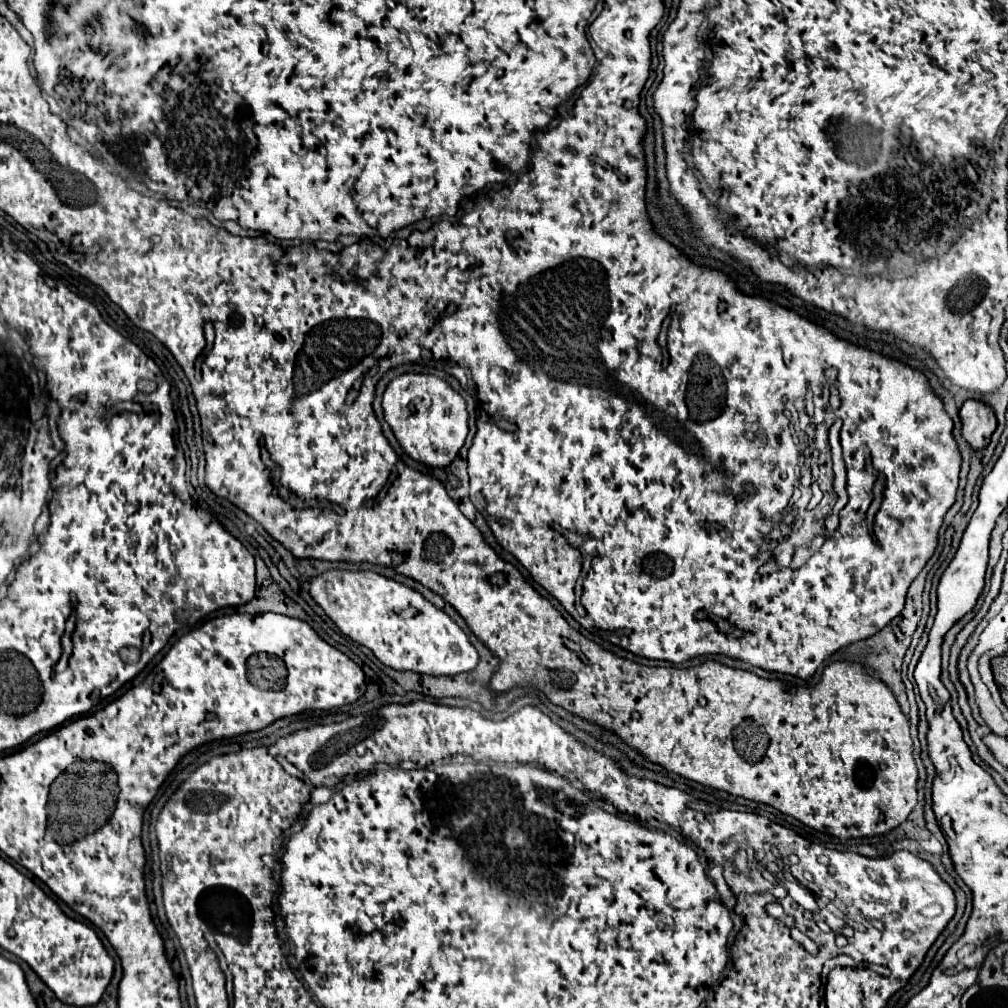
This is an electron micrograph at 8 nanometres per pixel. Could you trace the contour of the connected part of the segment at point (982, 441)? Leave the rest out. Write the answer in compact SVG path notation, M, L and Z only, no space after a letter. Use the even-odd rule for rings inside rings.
M966 400L960 408L962 436L972 450L982 450L990 444L990 436L996 430L994 410L978 400Z

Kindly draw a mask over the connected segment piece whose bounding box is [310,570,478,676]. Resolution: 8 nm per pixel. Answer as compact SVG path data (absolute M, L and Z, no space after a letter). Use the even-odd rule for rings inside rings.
M328 570L310 580L310 594L346 636L350 636L354 642L370 648L382 664L386 664L394 670L412 670L412 672L420 672L420 674L452 676L470 672L478 664L478 652L472 646L472 642L468 640L468 636L462 632L462 628L444 610L440 610L432 602L428 602L422 594L418 594L416 590L412 590L392 578L386 578L386 576L370 572L370 570L360 570L360 572Z

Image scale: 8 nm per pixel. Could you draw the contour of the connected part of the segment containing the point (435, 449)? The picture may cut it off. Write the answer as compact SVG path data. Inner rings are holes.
M400 374L384 390L384 418L390 424L402 450L416 462L432 468L448 466L468 436L468 412L464 398L434 374Z

